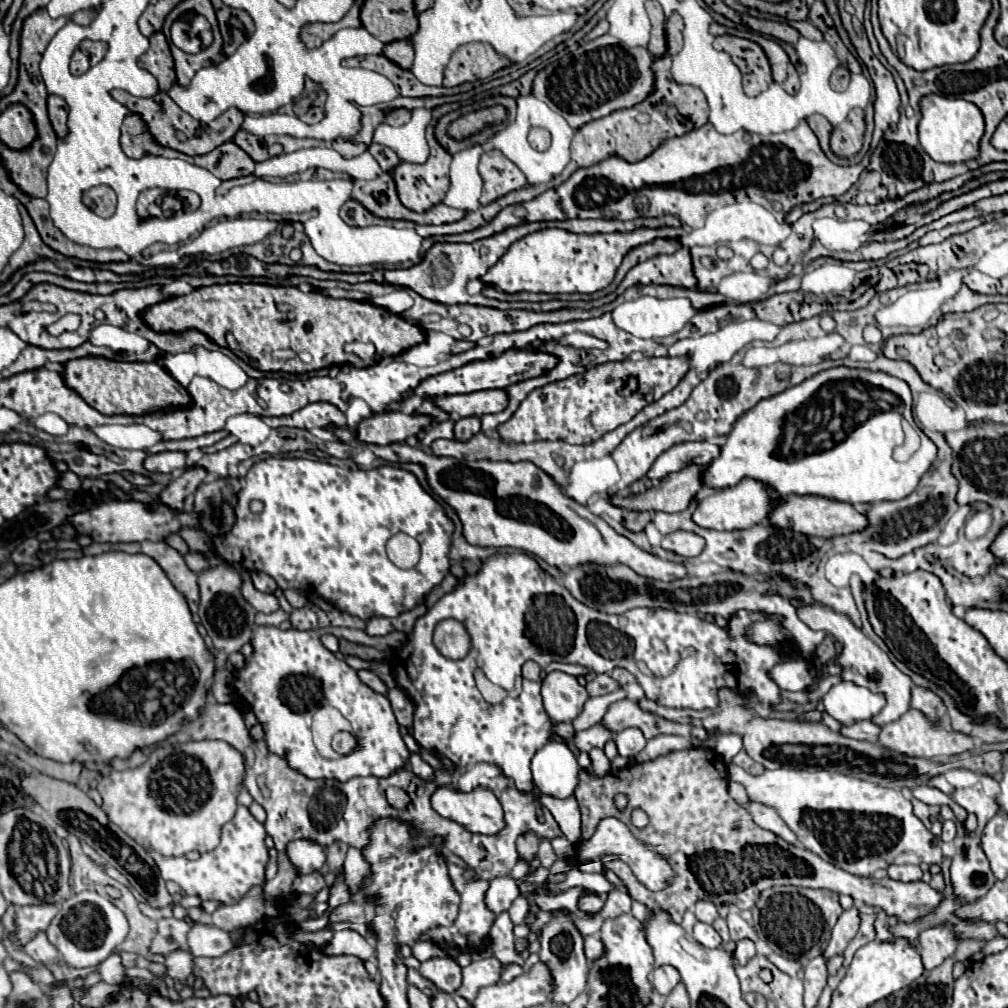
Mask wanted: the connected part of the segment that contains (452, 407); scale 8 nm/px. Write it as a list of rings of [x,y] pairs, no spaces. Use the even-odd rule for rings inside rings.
[[[494,388],[470,394],[452,394],[436,398],[436,404],[448,414],[456,412],[458,416],[484,416],[502,412],[508,406],[508,392],[502,388]]]

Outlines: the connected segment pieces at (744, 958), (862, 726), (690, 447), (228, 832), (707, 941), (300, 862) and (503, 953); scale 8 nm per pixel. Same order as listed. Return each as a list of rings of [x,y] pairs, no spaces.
[[[744,938],[744,940],[740,940],[740,942],[736,944],[734,956],[736,956],[736,960],[738,960],[740,964],[746,964],[754,954],[756,954],[756,950],[754,950],[754,942],[752,942],[752,940]]]
[[[864,720],[864,722],[858,722],[854,726],[842,726],[842,734],[844,736],[856,738],[856,740],[868,740],[868,742],[878,740],[880,730],[882,728],[878,724],[874,724],[872,720]]]
[[[684,442],[672,446],[668,452],[660,454],[652,468],[648,470],[648,478],[664,478],[670,472],[678,472],[680,468],[686,468],[688,464],[700,464],[708,466],[716,456],[720,456],[720,446],[712,442]]]
[[[238,806],[236,816],[228,824],[224,824],[222,840],[216,850],[202,854],[198,860],[188,860],[184,856],[166,858],[160,854],[152,854],[152,858],[156,860],[160,876],[164,880],[176,882],[186,894],[200,896],[202,900],[236,904],[252,886],[264,882],[264,868],[268,864],[268,848],[264,844],[264,838],[266,838],[264,826],[250,814],[246,806]]]
[[[704,922],[694,924],[694,938],[706,948],[718,948],[722,944],[718,932],[710,924],[704,924]]]
[[[306,838],[288,842],[286,854],[300,874],[312,874],[320,870],[326,860],[326,848],[316,840],[306,840]]]
[[[502,912],[496,916],[492,930],[490,930],[490,946],[494,950],[494,956],[502,962],[502,964],[512,964],[518,960],[516,948],[514,948],[514,934],[512,934],[512,920],[508,916],[508,912]]]

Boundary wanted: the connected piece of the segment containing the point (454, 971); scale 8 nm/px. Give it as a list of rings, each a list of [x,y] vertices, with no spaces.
[[[444,956],[444,958],[430,958],[430,960],[422,962],[420,974],[424,978],[432,980],[436,984],[436,988],[440,988],[444,992],[454,992],[460,986],[462,968],[458,966],[458,962],[454,958]]]

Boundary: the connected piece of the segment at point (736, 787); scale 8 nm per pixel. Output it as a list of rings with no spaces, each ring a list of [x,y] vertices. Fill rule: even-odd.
[[[730,782],[728,784],[728,794],[738,802],[738,804],[748,804],[748,794],[746,794],[746,790],[744,790],[744,786],[742,784],[738,784],[738,782]]]

